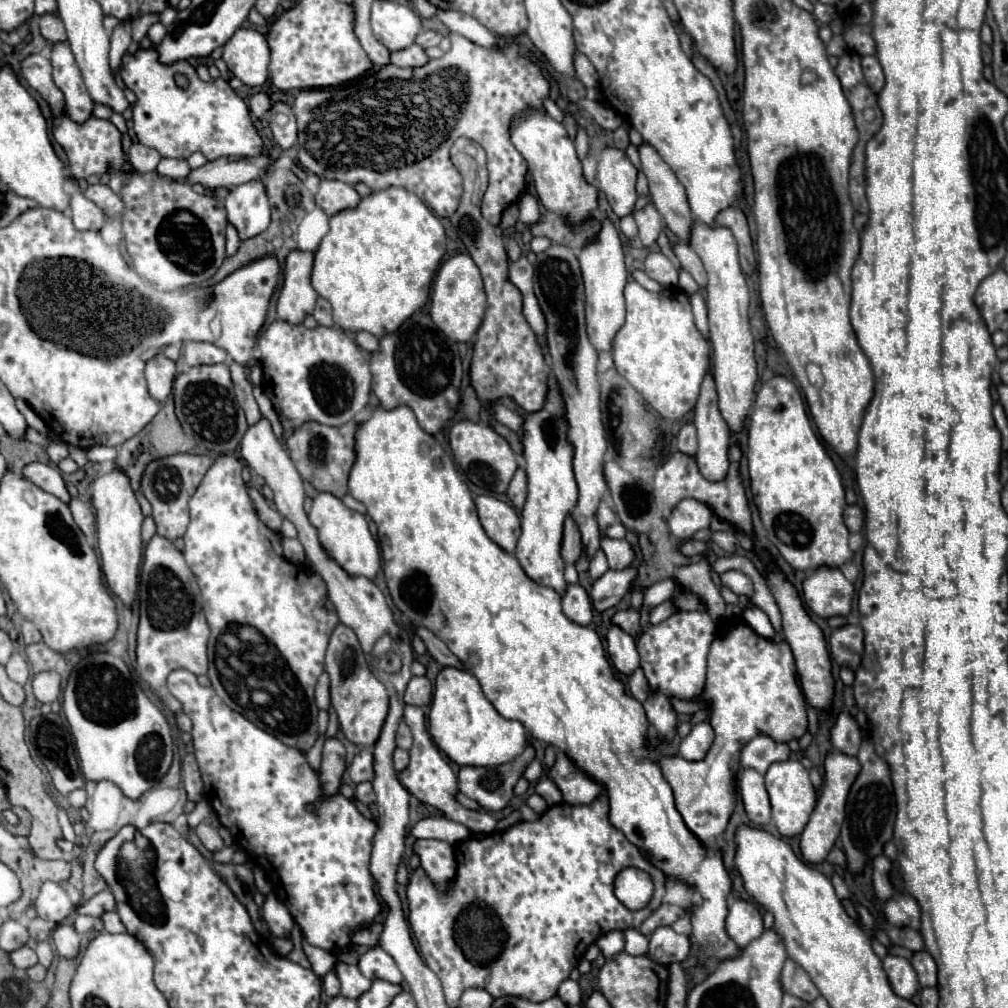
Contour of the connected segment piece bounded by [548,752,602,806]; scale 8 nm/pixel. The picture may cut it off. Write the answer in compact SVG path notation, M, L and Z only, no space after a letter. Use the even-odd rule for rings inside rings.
M562 752L556 754L556 762L548 770L548 776L560 788L564 802L572 806L590 804L602 792L602 786L580 772Z

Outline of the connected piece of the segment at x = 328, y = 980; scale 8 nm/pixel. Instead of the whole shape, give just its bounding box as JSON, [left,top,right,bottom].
[324,968,340,998]

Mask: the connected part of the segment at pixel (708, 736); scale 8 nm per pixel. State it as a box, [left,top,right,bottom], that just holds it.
[680,722,714,762]

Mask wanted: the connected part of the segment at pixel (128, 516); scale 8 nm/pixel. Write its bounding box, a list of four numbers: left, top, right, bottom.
[92,470,142,608]

